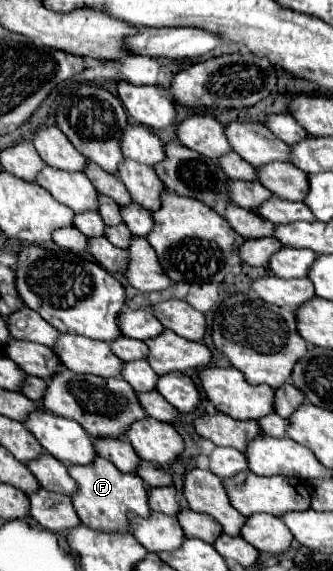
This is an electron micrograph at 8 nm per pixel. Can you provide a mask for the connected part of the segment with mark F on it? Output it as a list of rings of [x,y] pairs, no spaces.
[[[98,457],[94,465],[70,467],[70,475],[78,483],[78,491],[72,495],[72,501],[82,525],[104,533],[130,533],[132,527],[128,513],[150,517],[148,485],[136,473],[122,473],[114,463]]]

